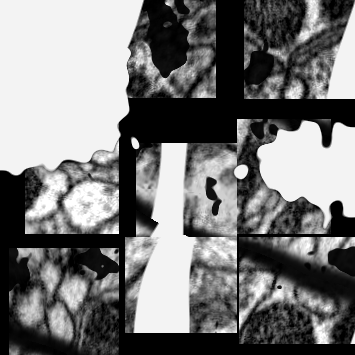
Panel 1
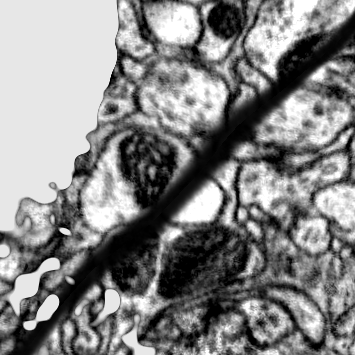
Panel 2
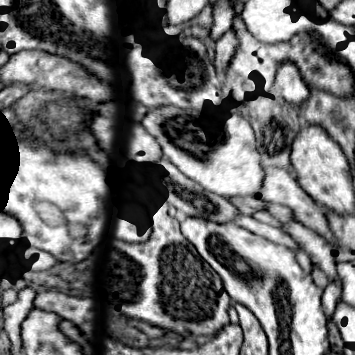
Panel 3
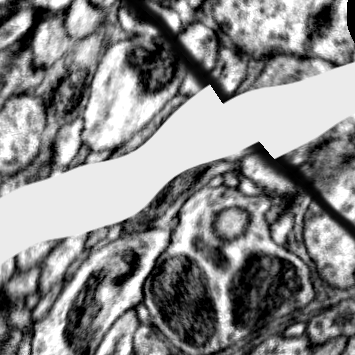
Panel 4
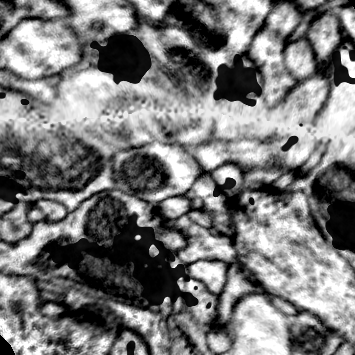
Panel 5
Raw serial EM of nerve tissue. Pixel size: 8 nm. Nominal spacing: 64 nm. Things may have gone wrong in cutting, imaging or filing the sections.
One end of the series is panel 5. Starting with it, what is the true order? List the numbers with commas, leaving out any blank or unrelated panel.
5, 2, 3, 4, 1

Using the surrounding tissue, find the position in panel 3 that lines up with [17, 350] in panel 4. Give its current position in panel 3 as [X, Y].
[336, 312]

